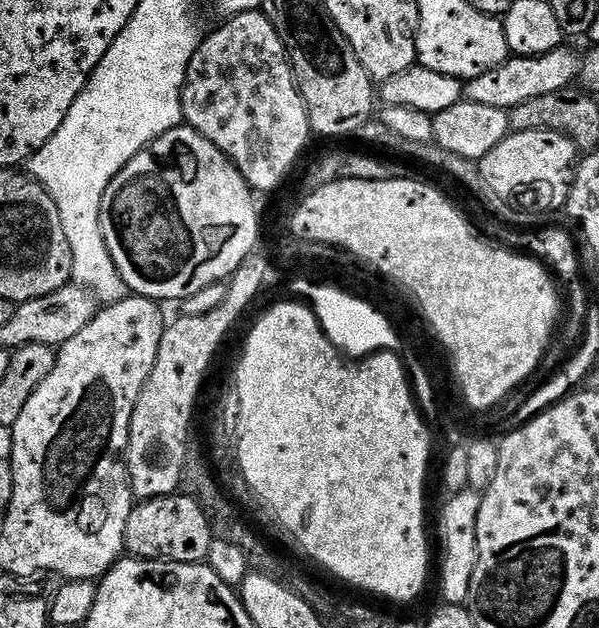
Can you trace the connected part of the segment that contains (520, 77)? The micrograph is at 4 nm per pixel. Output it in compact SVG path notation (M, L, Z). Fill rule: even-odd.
M560 47L539 57L508 59L489 73L470 78L465 85L465 97L472 106L487 105L491 109L510 111L527 101L538 101L564 92L566 85L580 80L581 57L568 47Z

